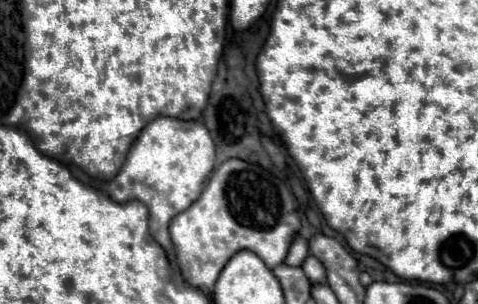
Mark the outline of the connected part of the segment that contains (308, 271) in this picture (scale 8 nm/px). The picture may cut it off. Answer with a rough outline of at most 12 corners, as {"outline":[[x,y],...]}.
{"outline":[[313,255],[303,263],[303,271],[313,285],[325,283],[325,267]]}

